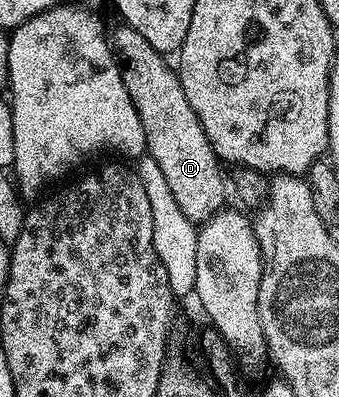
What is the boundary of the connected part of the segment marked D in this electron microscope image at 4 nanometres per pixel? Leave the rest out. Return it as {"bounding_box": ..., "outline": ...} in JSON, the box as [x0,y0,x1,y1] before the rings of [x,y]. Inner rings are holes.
{"bounding_box":[111,24,227,224],"outline":[[[124,24],[118,26],[114,34],[112,31],[111,42],[121,61],[123,84],[143,124],[147,154],[159,164],[183,215],[194,224],[202,224],[219,213],[227,202],[227,178],[221,175],[222,163],[207,140],[207,132],[203,132],[203,124],[199,124],[199,116],[195,116],[183,92],[178,71],[165,63],[168,62],[166,55],[151,48],[151,44],[147,44],[135,28]]]}

